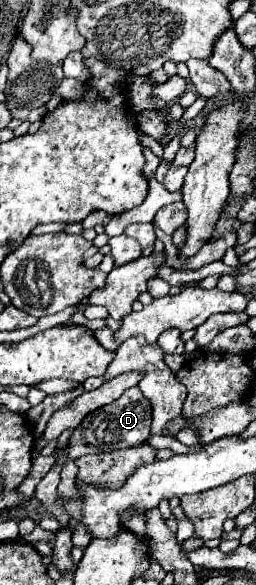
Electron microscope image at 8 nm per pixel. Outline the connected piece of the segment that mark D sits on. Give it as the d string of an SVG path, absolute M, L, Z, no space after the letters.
M134 386L126 390L118 400L106 404L94 412L90 412L80 426L74 428L70 436L70 460L74 462L82 454L100 454L106 450L120 450L126 446L136 446L138 442L146 442L150 436L150 422L152 422L152 408L150 402L142 396L142 392Z

